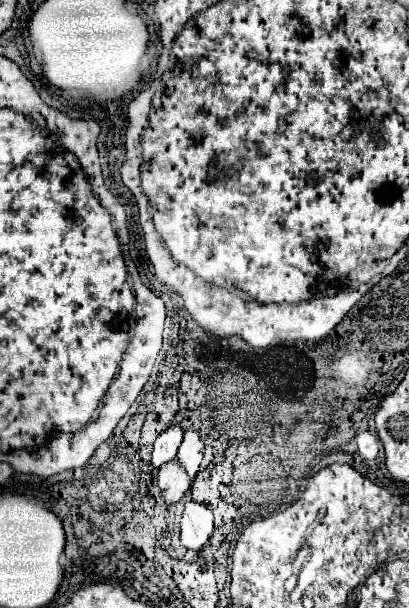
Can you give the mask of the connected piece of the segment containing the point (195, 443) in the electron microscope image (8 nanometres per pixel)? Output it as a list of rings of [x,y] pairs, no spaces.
[[[186,429],[176,457],[186,467],[190,479],[194,479],[196,473],[198,473],[198,465],[202,461],[202,453],[204,453],[204,443],[202,443],[200,433],[196,429]]]

